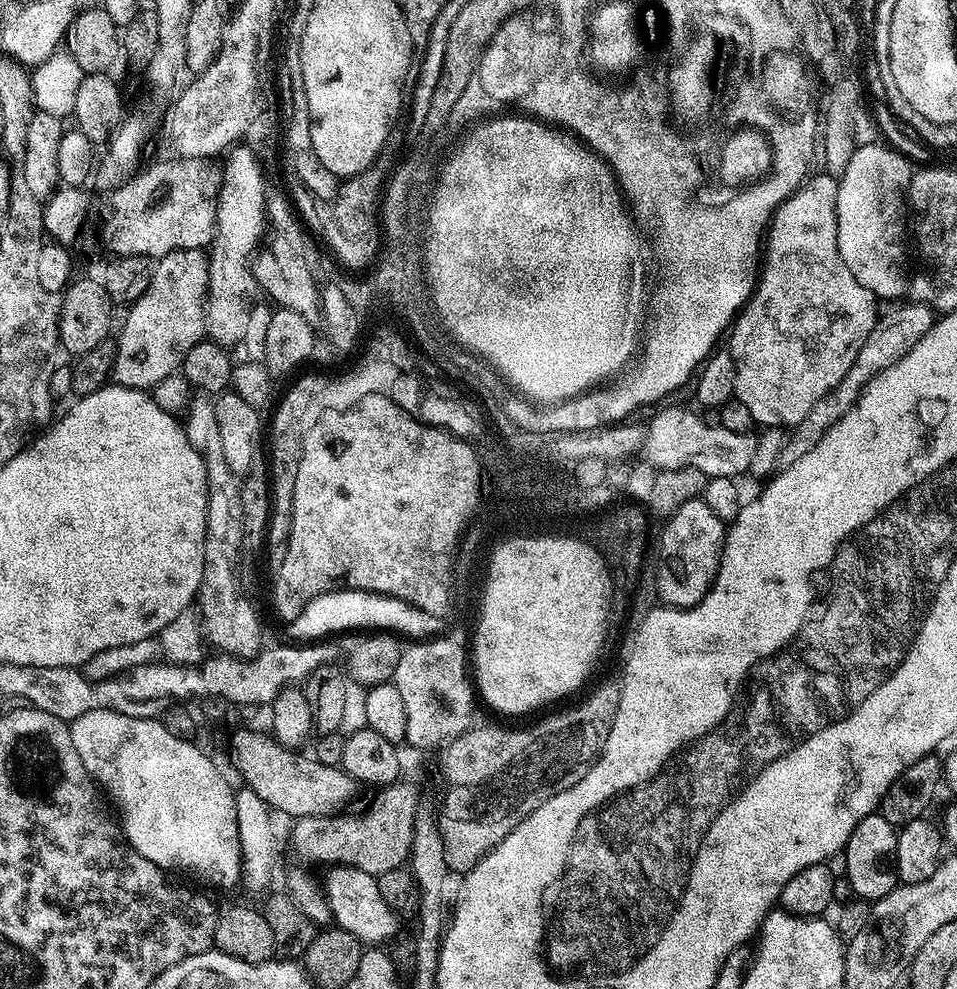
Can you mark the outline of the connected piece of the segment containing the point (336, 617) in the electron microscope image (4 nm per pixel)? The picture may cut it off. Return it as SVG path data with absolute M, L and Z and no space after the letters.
M340 589L319 595L307 604L298 618L287 625L291 638L296 642L316 642L328 638L330 634L342 630L368 628L366 630L383 630L408 636L410 640L431 639L445 629L445 622L437 616L418 609L412 603L402 599L386 596L376 592Z

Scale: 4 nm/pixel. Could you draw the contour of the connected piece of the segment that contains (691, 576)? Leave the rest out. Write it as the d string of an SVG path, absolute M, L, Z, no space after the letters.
M697 498L678 506L675 514L667 517L664 533L660 536L660 569L656 572L654 586L660 589L659 599L665 605L674 608L692 608L712 589L712 584L716 580L716 572L720 569L720 554L724 551L726 539L725 521L719 520L706 506L703 498Z

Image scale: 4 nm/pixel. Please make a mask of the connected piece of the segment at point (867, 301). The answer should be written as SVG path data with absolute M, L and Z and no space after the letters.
M823 175L805 179L776 209L766 229L762 271L752 299L740 309L730 328L730 351L736 367L735 399L740 400L750 410L755 423L765 429L791 430L800 424L802 418L814 410L814 405L846 378L878 319L878 297L866 290L866 286L850 274L846 262L842 262L836 221L838 180L835 175Z

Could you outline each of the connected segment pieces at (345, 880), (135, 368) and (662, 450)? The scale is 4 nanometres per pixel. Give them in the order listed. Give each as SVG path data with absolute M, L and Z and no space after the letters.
M332 866L324 876L322 895L328 899L335 927L354 934L368 946L380 946L391 941L402 927L396 913L392 912L378 891L376 877L366 874L366 870Z
M186 249L161 256L152 269L152 281L146 294L142 294L142 298L135 300L127 309L128 317L120 328L120 336L118 335L112 380L124 388L150 390L162 382L166 374L177 371L183 365L186 354L190 354L198 341L205 339L204 306L207 295L208 256L201 249Z
M667 406L662 412L657 411L646 424L646 456L657 469L665 468L697 468L709 476L743 477L750 466L750 458L754 458L757 437L749 433L731 433L721 426L706 426L703 415L694 413L688 406Z

